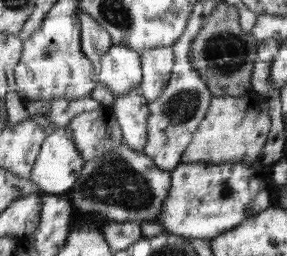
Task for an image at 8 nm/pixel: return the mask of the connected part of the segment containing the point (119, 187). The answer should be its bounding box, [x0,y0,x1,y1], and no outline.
[70,142,172,222]

